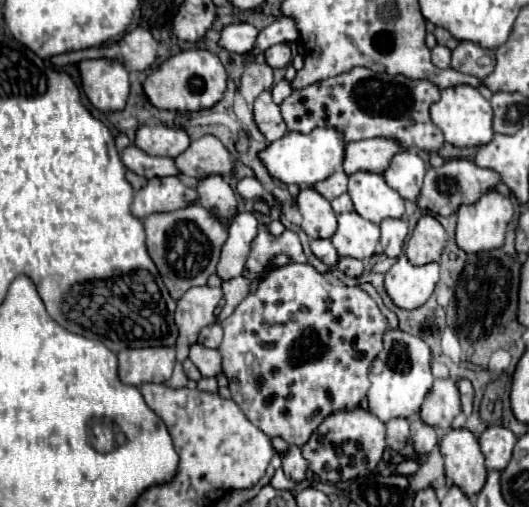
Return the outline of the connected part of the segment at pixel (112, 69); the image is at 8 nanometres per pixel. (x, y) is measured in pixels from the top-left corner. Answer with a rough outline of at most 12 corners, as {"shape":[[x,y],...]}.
{"shape":[[83,60],[81,84],[101,112],[119,112],[129,98],[121,62]]}

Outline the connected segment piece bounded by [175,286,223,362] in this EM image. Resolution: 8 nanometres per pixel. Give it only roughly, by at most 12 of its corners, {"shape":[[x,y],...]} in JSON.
{"shape":[[221,288],[187,290],[177,302],[177,360],[215,322]]}

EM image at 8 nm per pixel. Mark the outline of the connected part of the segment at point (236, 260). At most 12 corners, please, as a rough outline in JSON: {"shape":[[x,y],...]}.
{"shape":[[253,212],[237,214],[217,274],[241,276],[257,236]]}

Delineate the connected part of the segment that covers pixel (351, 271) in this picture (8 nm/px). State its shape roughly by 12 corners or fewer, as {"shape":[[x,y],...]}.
{"shape":[[339,258],[337,270],[357,278],[363,262],[357,258]]}

